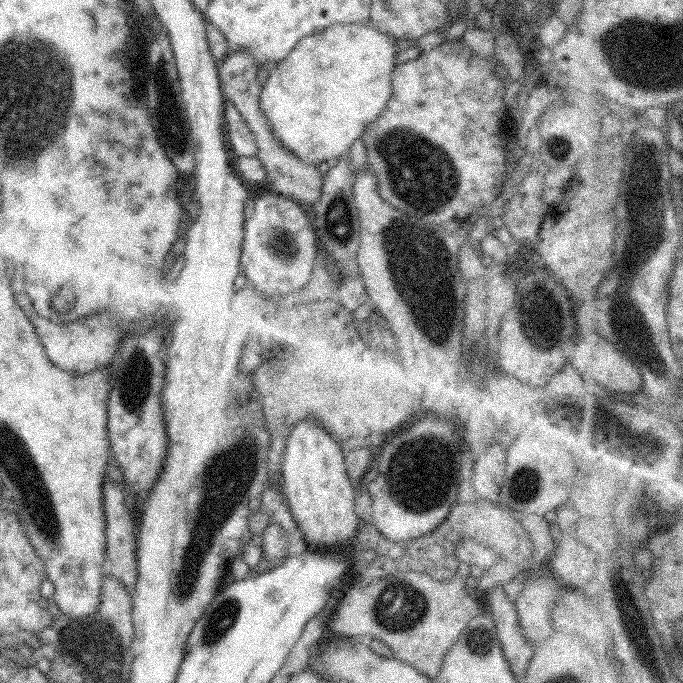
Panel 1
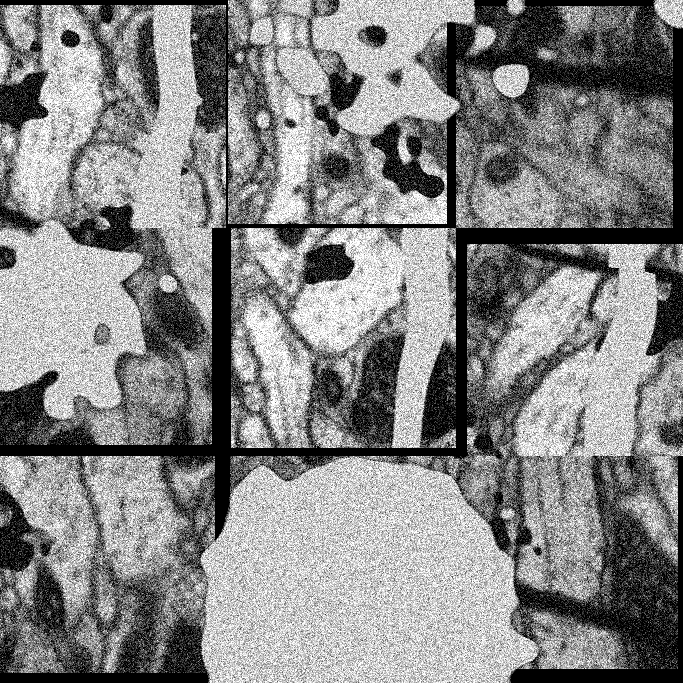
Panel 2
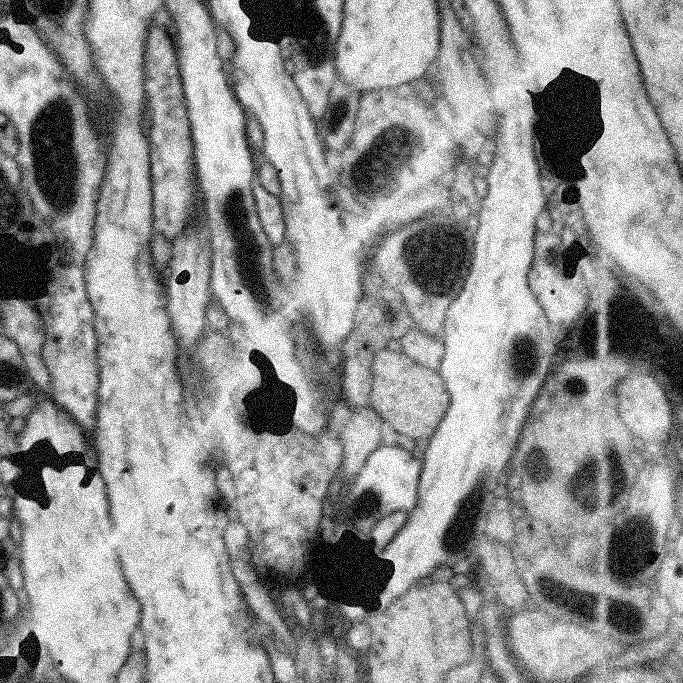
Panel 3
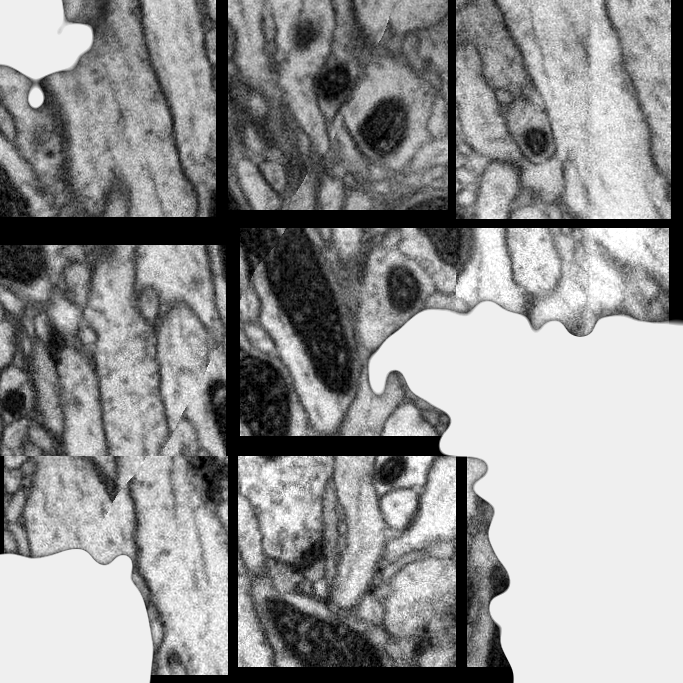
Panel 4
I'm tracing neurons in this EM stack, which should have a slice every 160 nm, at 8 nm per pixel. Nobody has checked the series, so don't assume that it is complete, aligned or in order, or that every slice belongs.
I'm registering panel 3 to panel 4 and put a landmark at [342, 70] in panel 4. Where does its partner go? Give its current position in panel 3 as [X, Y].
[352, 82]

